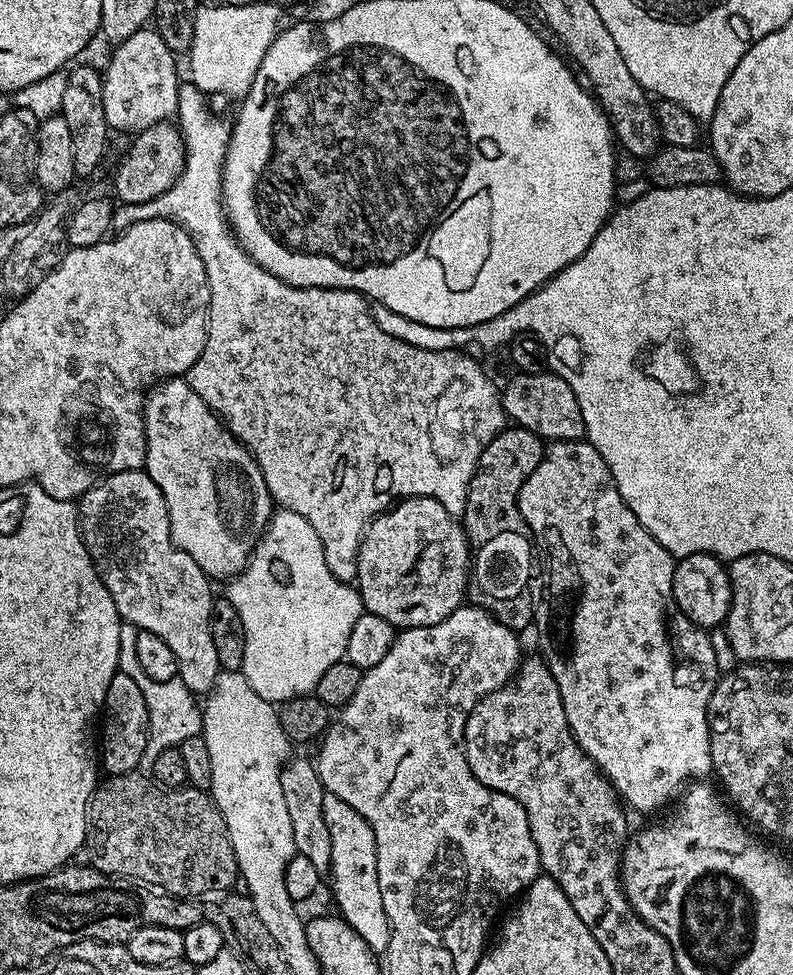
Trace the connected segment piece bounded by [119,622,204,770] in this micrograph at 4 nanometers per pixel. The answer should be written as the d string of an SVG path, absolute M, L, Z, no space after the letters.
M124 622L120 625L119 671L134 678L134 682L138 682L138 690L142 690L142 698L146 698L148 741L146 742L146 750L140 759L140 768L151 770L154 766L154 758L158 758L158 754L162 754L162 750L179 748L182 742L186 742L186 738L201 735L204 717L197 697L186 686L186 682L180 680L179 675L170 678L170 682L154 682L154 678L146 678L146 674L142 674L142 666L138 666L138 654L134 647L137 631L138 629L133 624Z

